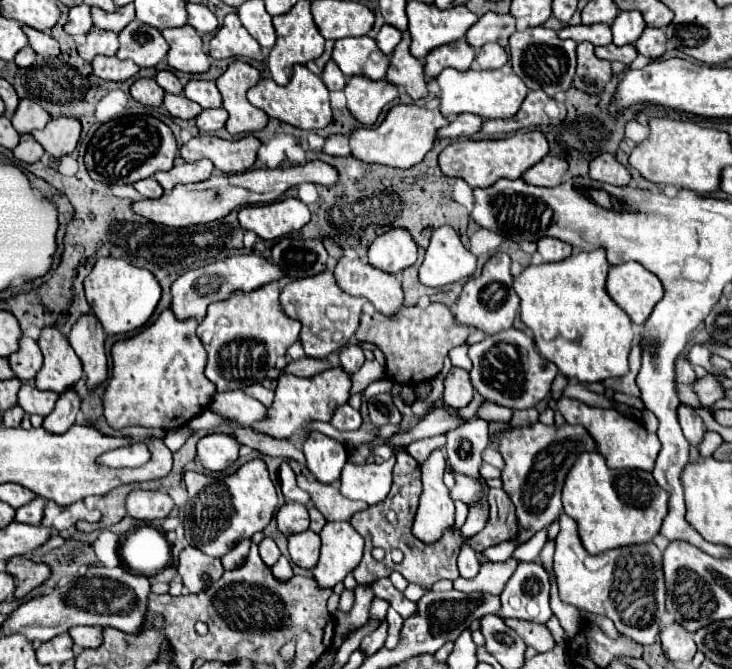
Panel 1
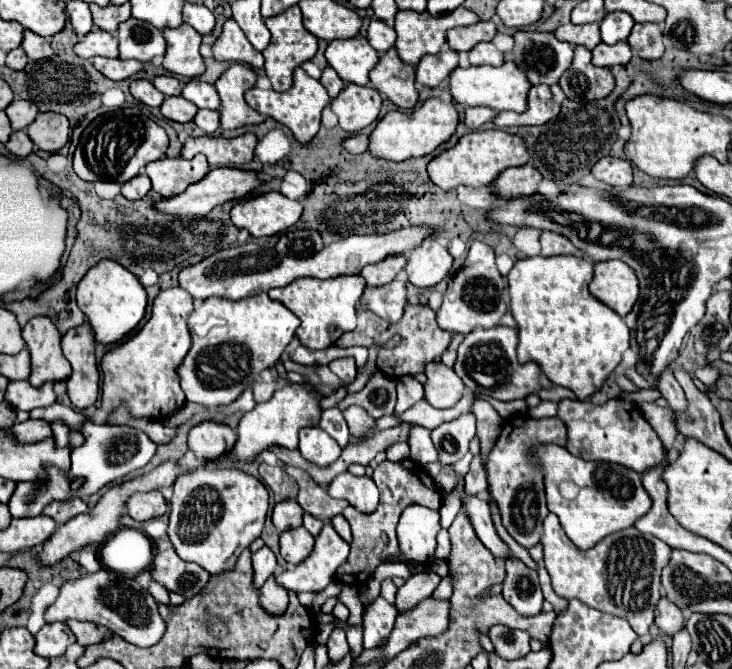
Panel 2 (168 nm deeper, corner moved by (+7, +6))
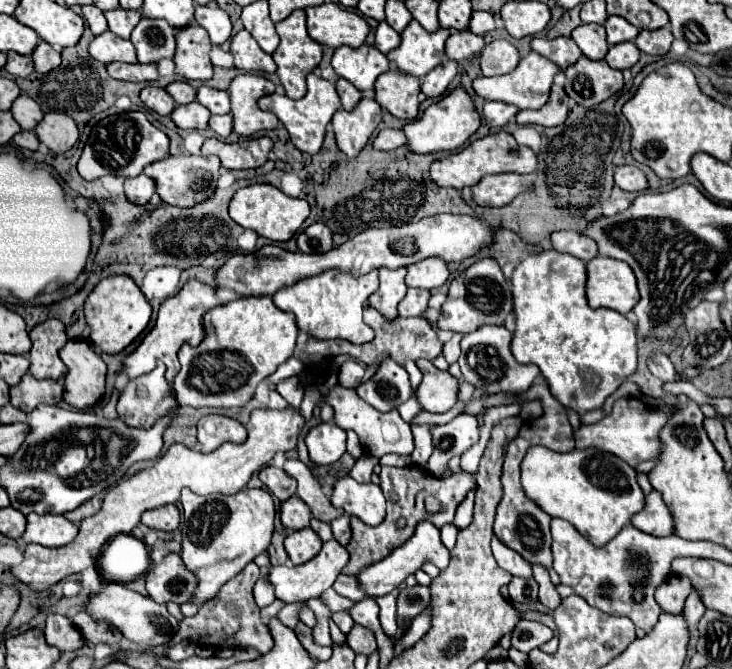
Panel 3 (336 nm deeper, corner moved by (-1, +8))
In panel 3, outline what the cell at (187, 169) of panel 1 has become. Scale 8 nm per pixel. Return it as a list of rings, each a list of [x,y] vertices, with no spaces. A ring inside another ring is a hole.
[[[169,155],[169,157],[161,159],[161,161],[155,161],[155,163],[147,165],[143,173],[155,181],[157,193],[165,203],[179,205],[179,207],[189,207],[189,205],[195,205],[195,203],[207,199],[211,189],[215,191],[215,183],[217,183],[217,177],[219,177],[219,167],[221,167],[221,163],[219,163],[219,157],[215,157],[215,155],[211,155],[207,159]],[[207,177],[211,177],[211,181],[209,181],[211,185],[205,187]]]

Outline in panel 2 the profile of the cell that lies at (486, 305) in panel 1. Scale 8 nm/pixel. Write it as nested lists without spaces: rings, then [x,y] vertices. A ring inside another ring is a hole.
[[[473,241],[463,269],[447,283],[443,305],[437,311],[439,327],[451,333],[461,333],[461,335],[467,335],[479,325],[495,327],[499,319],[503,317],[503,313],[507,311],[503,291],[505,291],[505,277],[497,271],[493,249],[481,241]]]

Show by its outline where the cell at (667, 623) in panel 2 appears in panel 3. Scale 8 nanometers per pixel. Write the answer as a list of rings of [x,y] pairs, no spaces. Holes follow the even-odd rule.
[[[669,577],[657,591],[655,591],[655,601],[665,613],[679,615],[683,613],[685,599],[691,593],[691,583],[683,581],[683,577]]]

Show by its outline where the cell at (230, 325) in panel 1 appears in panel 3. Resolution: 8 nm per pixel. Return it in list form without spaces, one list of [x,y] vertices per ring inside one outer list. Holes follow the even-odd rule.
[[[241,297],[203,315],[205,339],[197,347],[179,349],[181,371],[175,377],[179,405],[243,407],[255,387],[293,355],[299,327],[293,313],[275,307],[271,297]]]

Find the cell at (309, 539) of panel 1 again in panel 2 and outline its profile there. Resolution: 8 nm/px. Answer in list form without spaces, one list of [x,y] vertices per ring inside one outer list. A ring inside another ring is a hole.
[[[303,527],[281,533],[281,557],[287,563],[297,565],[305,557],[309,557],[311,551],[313,551],[313,537]]]

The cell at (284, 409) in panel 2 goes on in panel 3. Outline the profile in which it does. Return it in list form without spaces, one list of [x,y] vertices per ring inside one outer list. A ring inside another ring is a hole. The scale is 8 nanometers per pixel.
[[[259,409],[251,413],[251,421],[247,423],[249,437],[243,445],[227,445],[223,443],[219,449],[211,453],[193,451],[185,445],[171,445],[169,451],[155,461],[153,467],[135,473],[133,477],[119,481],[113,485],[99,509],[97,515],[87,517],[79,525],[77,537],[59,549],[47,549],[43,545],[27,545],[25,559],[17,567],[11,567],[13,575],[27,583],[31,589],[41,591],[59,583],[67,575],[81,573],[89,565],[97,563],[99,553],[103,551],[105,543],[115,537],[117,533],[131,533],[133,527],[141,521],[141,513],[159,505],[175,503],[181,495],[183,487],[189,487],[197,495],[211,495],[211,493],[237,493],[247,487],[249,477],[259,471],[261,467],[269,465],[277,451],[291,451],[297,447],[297,439],[305,429],[305,419],[299,409]]]

